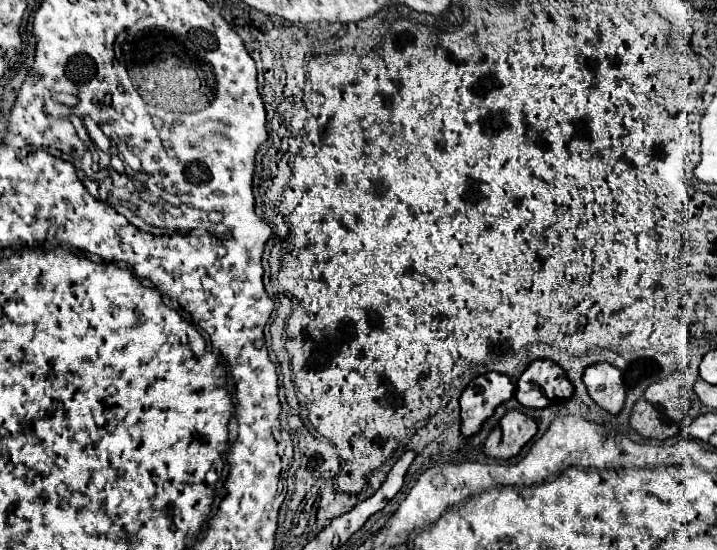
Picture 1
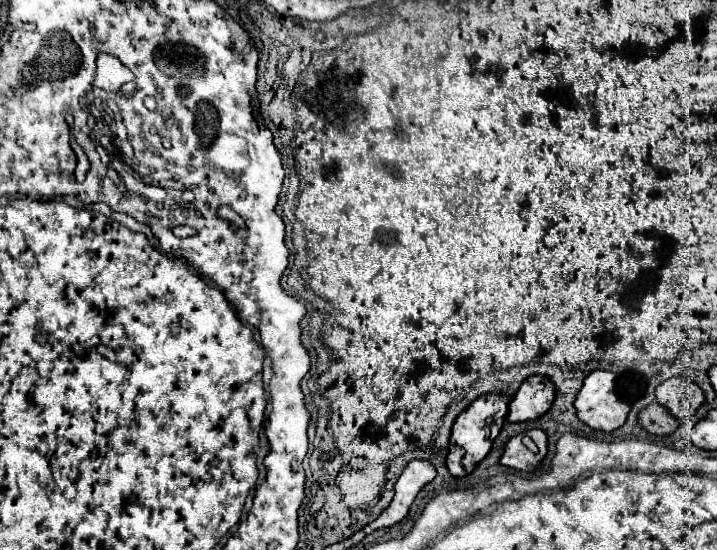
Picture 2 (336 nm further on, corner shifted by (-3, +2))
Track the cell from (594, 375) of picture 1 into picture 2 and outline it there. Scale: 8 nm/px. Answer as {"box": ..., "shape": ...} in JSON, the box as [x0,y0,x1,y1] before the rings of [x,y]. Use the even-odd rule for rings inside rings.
{"box":[574,372,630,430],"shape":[[[590,372],[574,402],[578,418],[594,430],[616,430],[626,422],[626,416],[630,412],[630,406],[616,396],[614,378],[614,372]]]}

